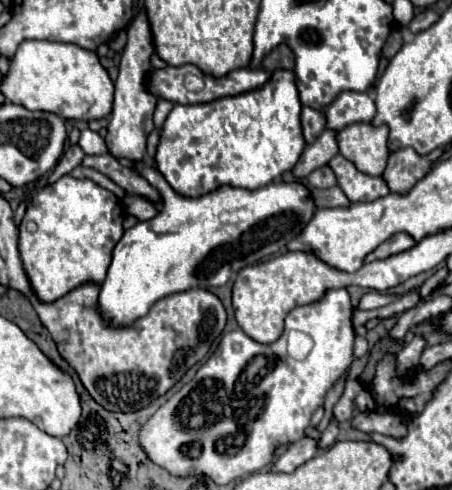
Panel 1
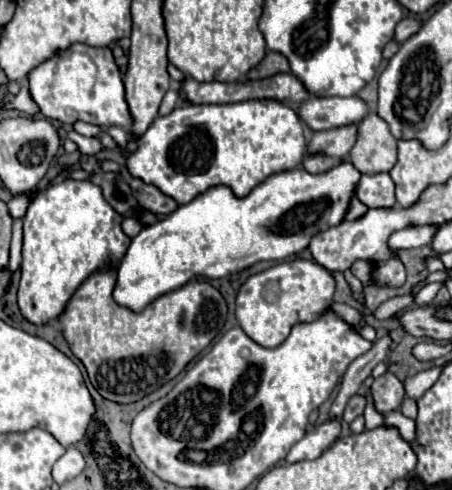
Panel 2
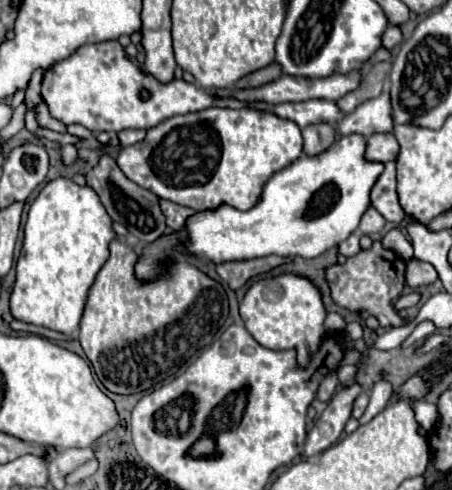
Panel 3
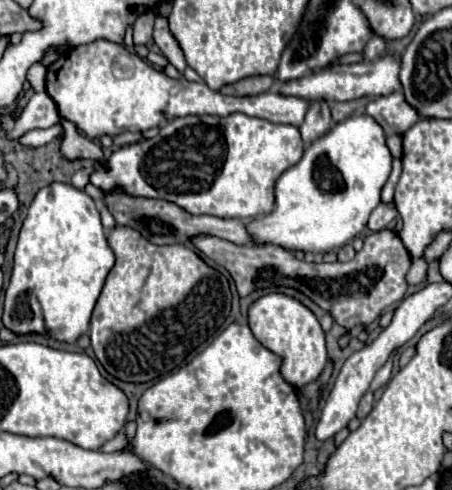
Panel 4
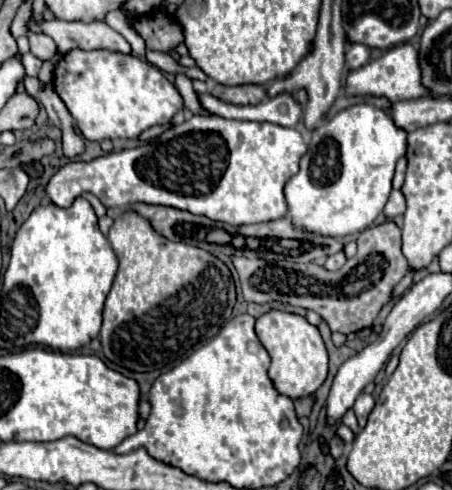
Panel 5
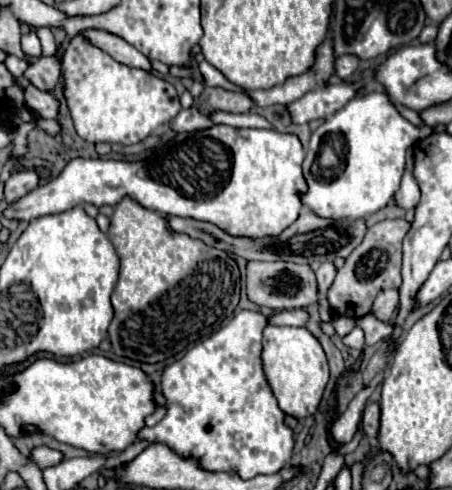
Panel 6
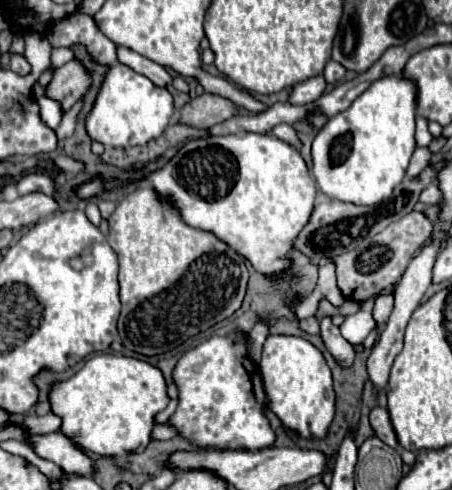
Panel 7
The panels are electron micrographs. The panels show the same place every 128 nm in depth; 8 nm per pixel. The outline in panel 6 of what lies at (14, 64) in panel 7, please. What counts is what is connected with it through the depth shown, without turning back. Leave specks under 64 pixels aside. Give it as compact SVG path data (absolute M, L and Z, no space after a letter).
M42 56L38 62L30 64L24 72L24 78L40 90L52 92L60 78L60 60L56 56Z

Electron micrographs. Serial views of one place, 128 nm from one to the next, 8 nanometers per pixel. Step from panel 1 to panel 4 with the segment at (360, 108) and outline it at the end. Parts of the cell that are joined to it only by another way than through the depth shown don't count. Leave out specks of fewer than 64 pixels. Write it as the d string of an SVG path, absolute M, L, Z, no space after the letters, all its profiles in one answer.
M94 40L64 52L54 64L48 66L46 92L56 102L60 116L74 122L88 138L118 136L122 132L144 132L188 114L228 116L242 112L268 122L300 126L310 106L308 100L298 96L264 92L258 96L238 98L214 92L204 82L188 82L186 78L172 80L164 72L154 70L138 54L108 40Z

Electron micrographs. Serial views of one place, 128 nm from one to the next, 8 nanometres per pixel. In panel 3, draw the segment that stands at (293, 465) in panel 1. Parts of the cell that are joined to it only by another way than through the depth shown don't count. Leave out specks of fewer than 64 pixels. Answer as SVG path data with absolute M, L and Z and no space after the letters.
M350 382L332 396L326 410L322 412L314 428L308 432L306 448L302 452L304 456L314 456L324 452L340 438L346 422L352 416L352 404L360 392L362 392L362 386L358 382Z

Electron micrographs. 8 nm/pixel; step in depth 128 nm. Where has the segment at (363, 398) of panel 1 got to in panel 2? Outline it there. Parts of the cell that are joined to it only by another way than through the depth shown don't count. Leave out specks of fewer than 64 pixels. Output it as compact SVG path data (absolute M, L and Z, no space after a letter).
M370 391L365 394L365 398L367 401L363 414L365 419L365 428L367 430L372 430L380 426L383 423L384 418L380 413L376 412Z

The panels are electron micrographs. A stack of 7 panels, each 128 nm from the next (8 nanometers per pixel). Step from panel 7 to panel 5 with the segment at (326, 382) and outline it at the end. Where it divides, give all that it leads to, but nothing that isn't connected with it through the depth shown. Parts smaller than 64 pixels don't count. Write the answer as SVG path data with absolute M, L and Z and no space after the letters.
M272 310L256 320L256 334L272 358L268 376L282 396L292 400L312 396L328 374L328 352L316 326L308 324L304 316Z

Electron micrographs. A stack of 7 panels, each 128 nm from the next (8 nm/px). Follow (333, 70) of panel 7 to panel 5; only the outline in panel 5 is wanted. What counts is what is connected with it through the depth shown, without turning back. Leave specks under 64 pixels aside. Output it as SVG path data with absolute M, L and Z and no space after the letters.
M352 44L346 50L346 68L348 70L358 70L370 60L370 50L364 44Z

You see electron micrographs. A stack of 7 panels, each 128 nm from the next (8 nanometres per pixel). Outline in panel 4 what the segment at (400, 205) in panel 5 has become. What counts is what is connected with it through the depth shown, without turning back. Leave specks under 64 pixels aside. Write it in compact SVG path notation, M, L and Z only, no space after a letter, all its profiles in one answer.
M394 202L380 204L380 206L372 212L372 216L370 216L370 220L368 220L368 228L370 228L372 232L384 230L384 228L388 228L388 226L394 224L396 216L398 216L398 210L396 210L396 204L394 204Z

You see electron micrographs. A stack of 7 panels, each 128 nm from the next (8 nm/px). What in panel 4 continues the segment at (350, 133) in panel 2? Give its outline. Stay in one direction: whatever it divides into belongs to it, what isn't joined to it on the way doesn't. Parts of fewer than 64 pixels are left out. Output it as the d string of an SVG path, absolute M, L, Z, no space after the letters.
M392 92L390 96L382 96L372 100L366 106L366 114L372 116L388 136L392 134L404 134L408 128L412 128L420 114L416 108L412 108L402 92Z

